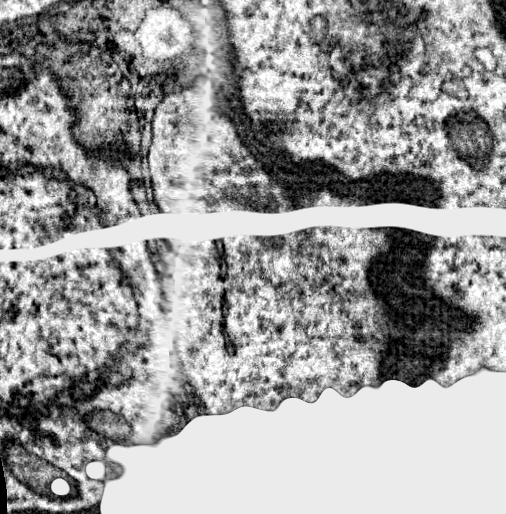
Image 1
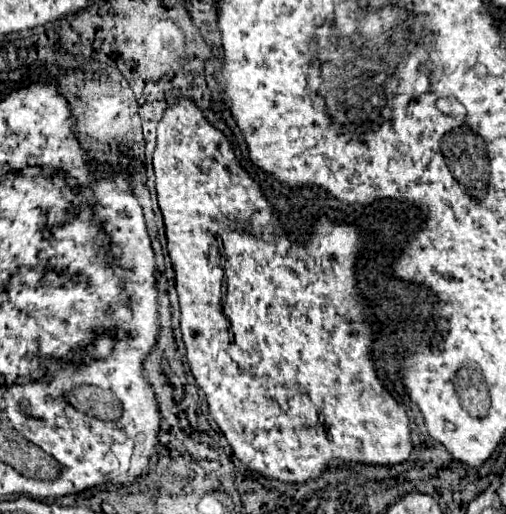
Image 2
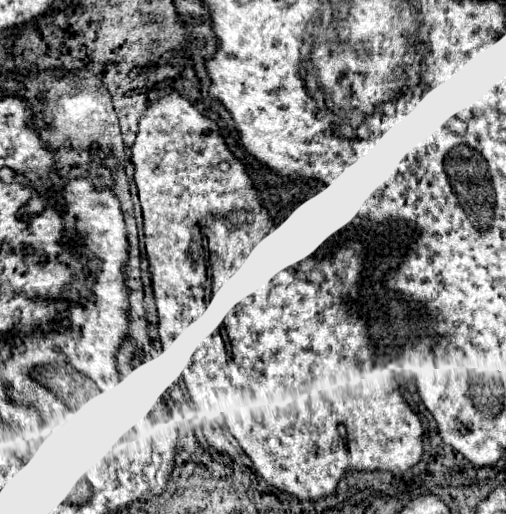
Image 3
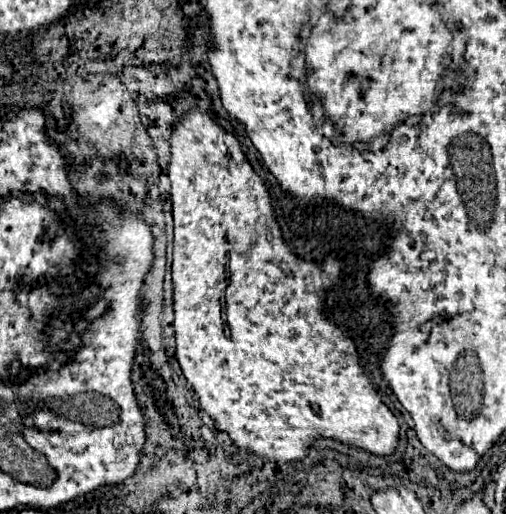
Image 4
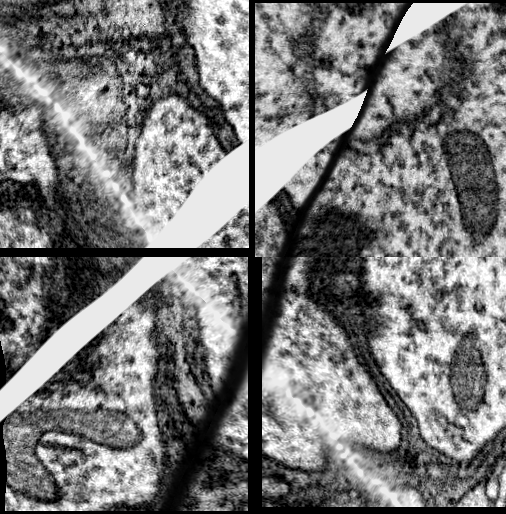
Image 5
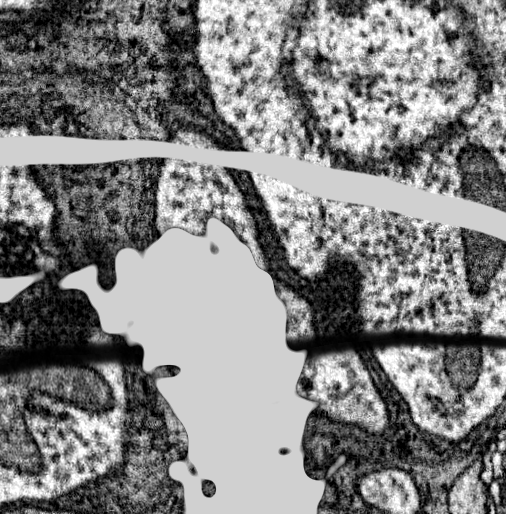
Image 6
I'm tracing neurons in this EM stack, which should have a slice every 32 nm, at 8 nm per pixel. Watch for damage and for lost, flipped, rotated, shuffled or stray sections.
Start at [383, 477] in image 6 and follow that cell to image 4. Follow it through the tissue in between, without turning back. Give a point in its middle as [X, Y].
[402, 513]

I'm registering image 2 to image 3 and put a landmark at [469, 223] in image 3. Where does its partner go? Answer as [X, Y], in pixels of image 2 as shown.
[467, 206]

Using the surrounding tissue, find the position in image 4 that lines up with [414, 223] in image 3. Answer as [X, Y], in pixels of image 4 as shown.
[409, 208]

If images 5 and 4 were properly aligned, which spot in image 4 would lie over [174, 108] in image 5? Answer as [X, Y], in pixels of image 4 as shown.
[202, 131]

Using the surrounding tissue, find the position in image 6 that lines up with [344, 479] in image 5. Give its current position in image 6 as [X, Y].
[312, 466]

